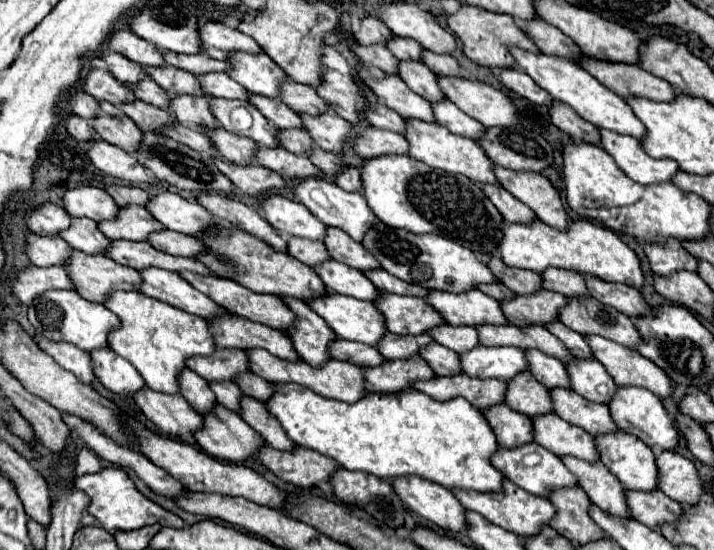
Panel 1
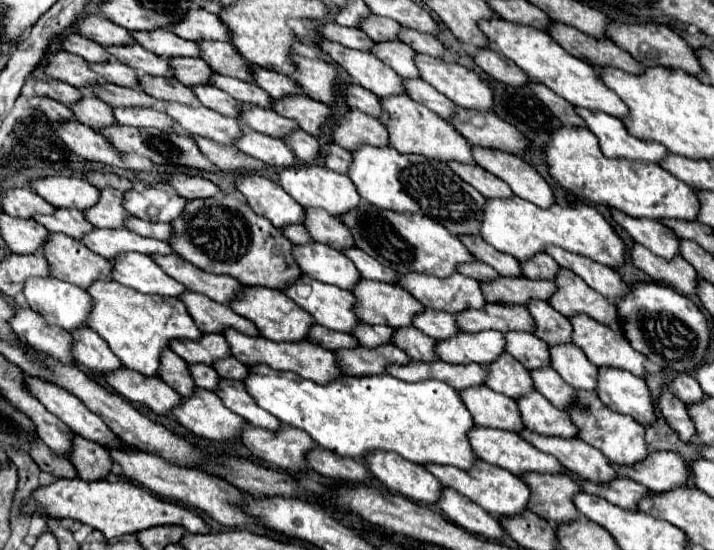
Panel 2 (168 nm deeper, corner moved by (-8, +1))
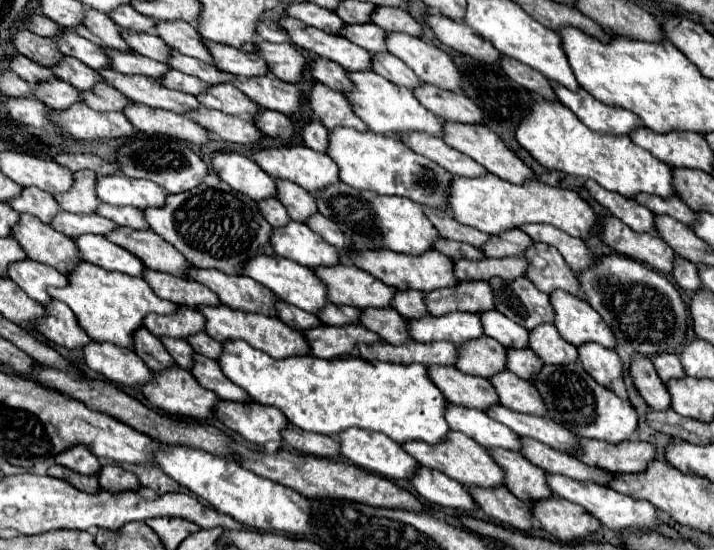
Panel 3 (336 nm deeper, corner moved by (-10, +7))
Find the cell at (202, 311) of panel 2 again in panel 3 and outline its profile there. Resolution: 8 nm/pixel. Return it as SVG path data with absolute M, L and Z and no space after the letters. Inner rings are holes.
M144 269L144 281L156 289L156 295L160 295L160 299L168 299L172 303L178 305L186 305L186 307L200 307L200 305L218 305L220 299L216 297L216 293L212 293L208 287L196 283L196 281L188 281L176 275L168 275L162 271L152 271L152 269Z

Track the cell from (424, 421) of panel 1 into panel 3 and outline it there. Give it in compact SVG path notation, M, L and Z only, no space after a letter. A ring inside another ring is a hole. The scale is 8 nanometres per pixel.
M224 341L218 357L218 365L226 377L240 385L254 401L280 409L286 419L304 429L324 435L338 435L348 427L360 427L368 431L380 431L394 439L396 443L422 439L430 445L446 437L448 423L444 421L446 401L444 395L434 389L432 381L426 375L426 367L420 363L386 363L386 361L364 361L362 357L336 357L336 359L318 359L312 355L294 355L286 359L272 359L264 351L256 351L246 341Z

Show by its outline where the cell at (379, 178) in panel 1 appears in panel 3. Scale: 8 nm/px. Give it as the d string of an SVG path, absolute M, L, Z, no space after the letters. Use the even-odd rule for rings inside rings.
M338 127L330 131L326 155L338 165L340 181L350 187L380 195L400 195L422 205L444 207L444 189L448 187L452 175L446 169L440 169L440 165L434 161L412 153L400 139L392 135L372 131L360 133L350 127Z

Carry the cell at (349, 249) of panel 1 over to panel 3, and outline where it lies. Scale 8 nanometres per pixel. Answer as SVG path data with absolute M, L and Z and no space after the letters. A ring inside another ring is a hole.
M282 179L274 181L276 181L276 199L286 207L290 219L306 223L306 219L318 211L314 197L308 191L300 189L292 181L282 181Z

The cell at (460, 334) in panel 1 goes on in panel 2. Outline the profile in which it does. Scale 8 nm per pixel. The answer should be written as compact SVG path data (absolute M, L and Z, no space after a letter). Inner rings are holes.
M430 309L418 315L418 319L414 319L414 327L424 331L428 337L434 337L436 341L446 341L460 333L454 315L446 315L442 311L430 311Z

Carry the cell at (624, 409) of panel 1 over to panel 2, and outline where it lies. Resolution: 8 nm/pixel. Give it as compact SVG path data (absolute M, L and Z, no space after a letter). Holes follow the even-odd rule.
M600 369L596 393L608 409L630 415L644 427L654 425L658 419L646 381L630 375L630 371Z

